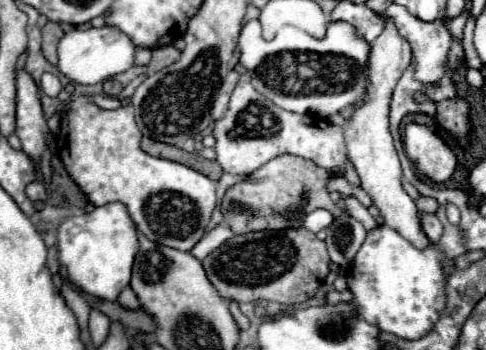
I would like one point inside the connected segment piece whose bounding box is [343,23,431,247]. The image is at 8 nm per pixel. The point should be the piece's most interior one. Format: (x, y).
(369, 145)

